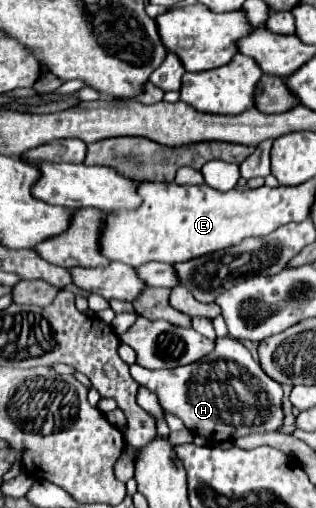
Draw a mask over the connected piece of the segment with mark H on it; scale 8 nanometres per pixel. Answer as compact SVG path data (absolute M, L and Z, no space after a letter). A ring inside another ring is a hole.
M218 338L216 348L198 362L172 370L148 370L132 364L130 374L140 386L158 394L162 408L178 416L188 430L216 444L254 432L274 432L284 418L280 384L266 376L248 348L234 338Z

